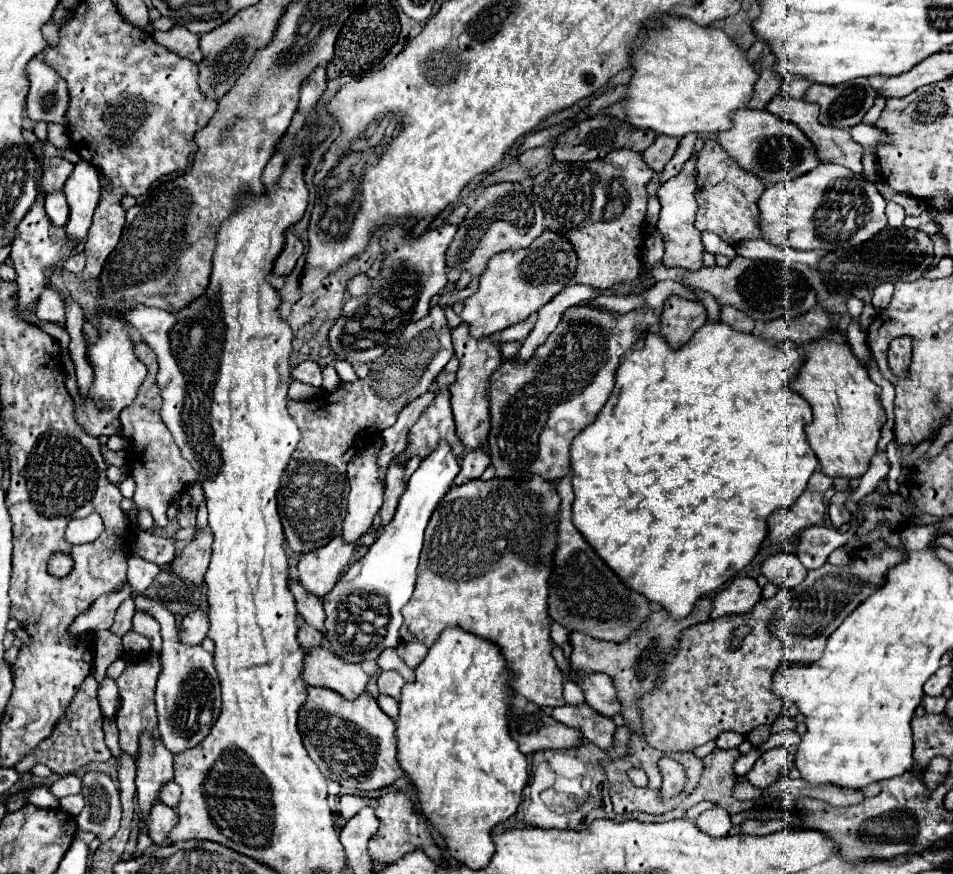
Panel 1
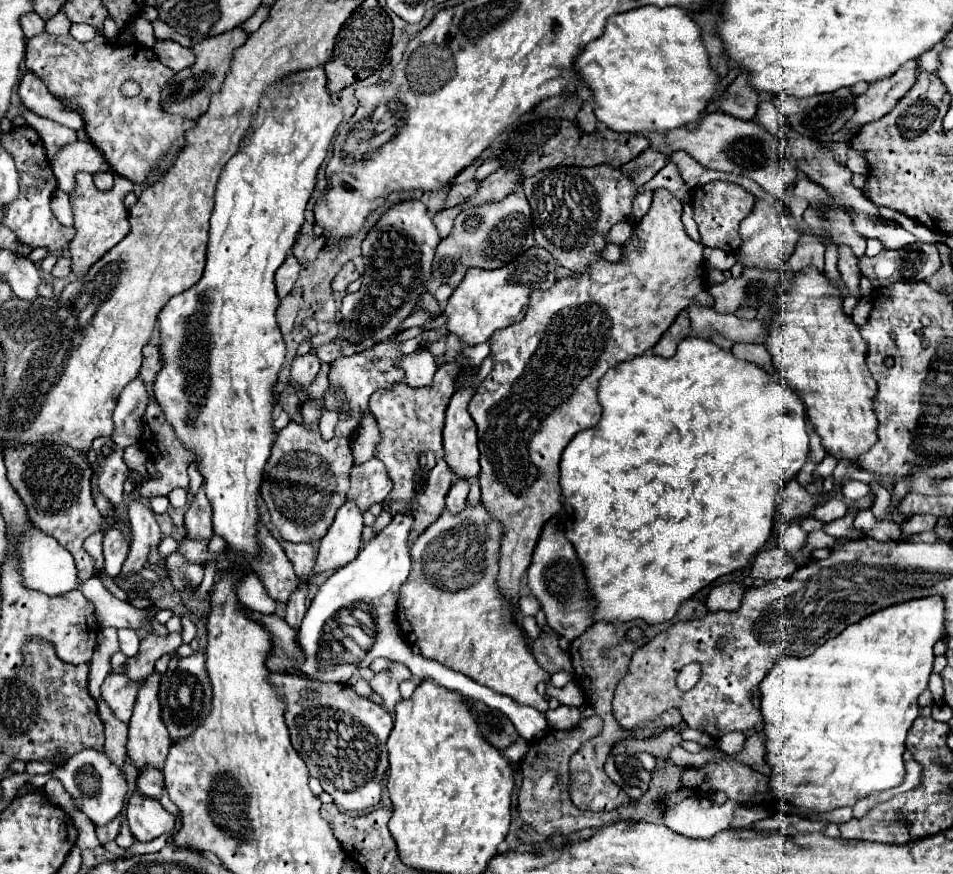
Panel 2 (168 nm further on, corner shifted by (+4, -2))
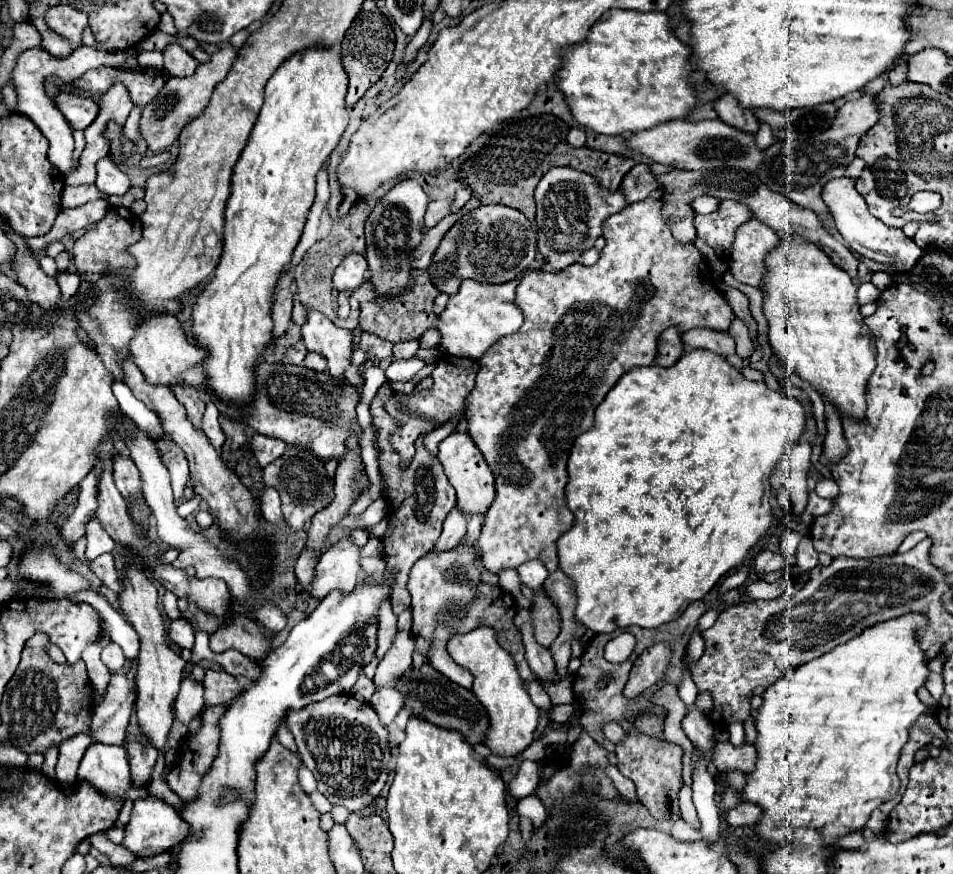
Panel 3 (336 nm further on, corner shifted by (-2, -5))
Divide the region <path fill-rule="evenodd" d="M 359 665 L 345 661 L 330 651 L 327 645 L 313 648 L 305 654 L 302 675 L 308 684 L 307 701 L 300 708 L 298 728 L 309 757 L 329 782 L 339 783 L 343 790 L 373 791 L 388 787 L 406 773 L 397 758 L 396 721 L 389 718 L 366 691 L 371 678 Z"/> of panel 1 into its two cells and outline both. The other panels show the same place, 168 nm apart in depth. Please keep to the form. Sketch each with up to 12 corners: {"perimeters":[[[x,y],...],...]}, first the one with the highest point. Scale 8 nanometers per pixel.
{"perimeters":[[[323,645],[305,654],[308,686],[353,701],[371,680]],[[308,686],[298,728],[343,790],[406,776],[396,721],[368,691]]]}

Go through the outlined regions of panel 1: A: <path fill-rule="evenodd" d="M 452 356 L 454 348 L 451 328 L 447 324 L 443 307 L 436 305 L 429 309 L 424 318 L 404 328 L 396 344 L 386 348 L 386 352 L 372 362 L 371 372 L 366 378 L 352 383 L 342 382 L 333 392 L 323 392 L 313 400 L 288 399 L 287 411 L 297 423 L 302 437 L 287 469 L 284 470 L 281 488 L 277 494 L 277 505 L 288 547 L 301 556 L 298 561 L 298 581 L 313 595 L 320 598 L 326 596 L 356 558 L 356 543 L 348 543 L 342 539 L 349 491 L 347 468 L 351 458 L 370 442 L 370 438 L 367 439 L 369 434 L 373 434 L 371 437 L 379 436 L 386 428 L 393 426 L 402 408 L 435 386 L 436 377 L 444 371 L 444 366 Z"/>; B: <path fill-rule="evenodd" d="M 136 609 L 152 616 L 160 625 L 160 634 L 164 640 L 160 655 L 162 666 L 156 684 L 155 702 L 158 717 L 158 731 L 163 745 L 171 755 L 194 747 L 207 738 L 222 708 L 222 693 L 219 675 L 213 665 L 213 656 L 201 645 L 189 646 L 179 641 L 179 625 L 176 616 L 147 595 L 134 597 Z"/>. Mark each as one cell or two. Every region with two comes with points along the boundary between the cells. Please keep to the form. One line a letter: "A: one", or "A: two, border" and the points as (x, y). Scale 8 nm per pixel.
A: two, border (341, 537), (336, 536), (318, 548), (300, 555)
B: one

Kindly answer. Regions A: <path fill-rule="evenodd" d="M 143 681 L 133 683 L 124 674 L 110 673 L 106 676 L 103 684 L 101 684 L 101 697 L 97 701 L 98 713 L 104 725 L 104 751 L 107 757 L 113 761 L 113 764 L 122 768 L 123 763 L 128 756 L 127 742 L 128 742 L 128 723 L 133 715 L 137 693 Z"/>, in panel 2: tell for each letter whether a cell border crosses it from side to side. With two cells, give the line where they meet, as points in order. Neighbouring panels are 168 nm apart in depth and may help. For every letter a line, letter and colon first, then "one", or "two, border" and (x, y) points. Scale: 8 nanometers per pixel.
A: two, border (102, 698), (112, 712), (120, 720), (127, 723)

